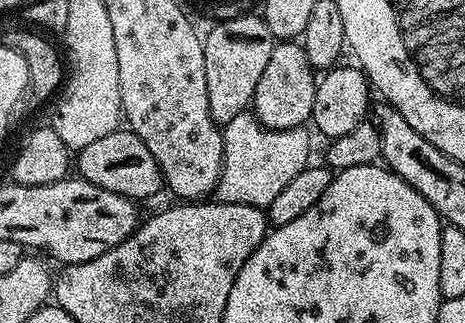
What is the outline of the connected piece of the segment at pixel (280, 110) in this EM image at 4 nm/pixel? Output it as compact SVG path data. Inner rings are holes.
M282 40L274 43L271 58L263 69L263 78L255 86L251 111L264 128L287 130L302 127L312 117L318 77L300 43Z

